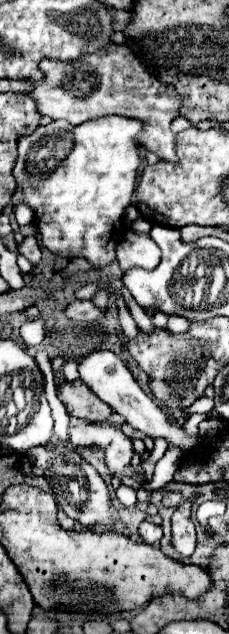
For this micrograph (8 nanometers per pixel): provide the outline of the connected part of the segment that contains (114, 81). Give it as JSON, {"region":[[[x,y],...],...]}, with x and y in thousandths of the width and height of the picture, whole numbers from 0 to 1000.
{"region":[[[480,69],[472,76],[437,76],[419,85],[402,82],[306,98],[183,95],[175,110],[192,114],[192,126],[131,126],[140,145],[122,148],[157,161],[157,174],[175,180],[218,183],[227,189],[297,189],[314,199],[349,199],[463,180],[611,189],[629,196],[629,205],[611,208],[611,230],[672,240],[699,252],[777,256],[760,227],[769,211],[742,205],[742,196],[777,183],[786,151],[760,139],[664,120],[559,73]]]}

